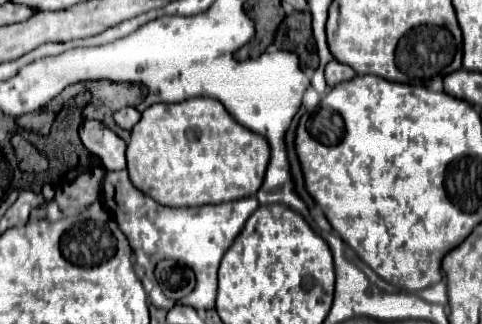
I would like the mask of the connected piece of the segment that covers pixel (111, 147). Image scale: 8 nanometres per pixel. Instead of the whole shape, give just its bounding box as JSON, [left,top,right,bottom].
[80,121,126,171]

